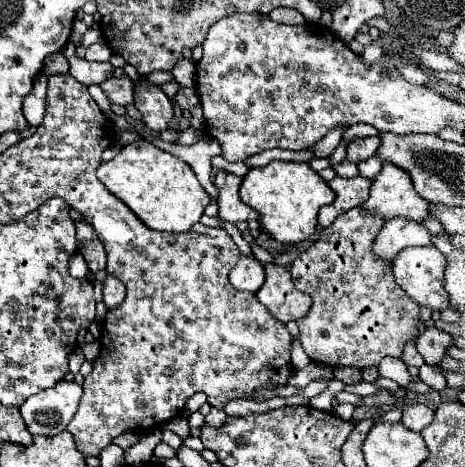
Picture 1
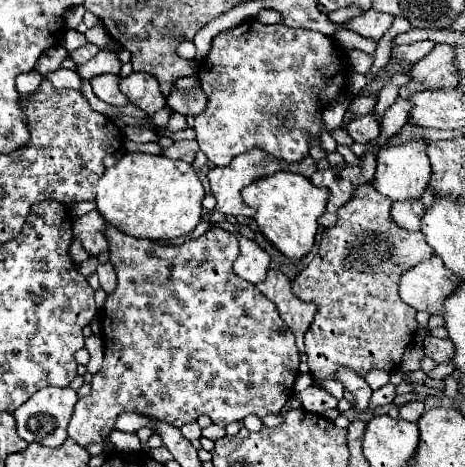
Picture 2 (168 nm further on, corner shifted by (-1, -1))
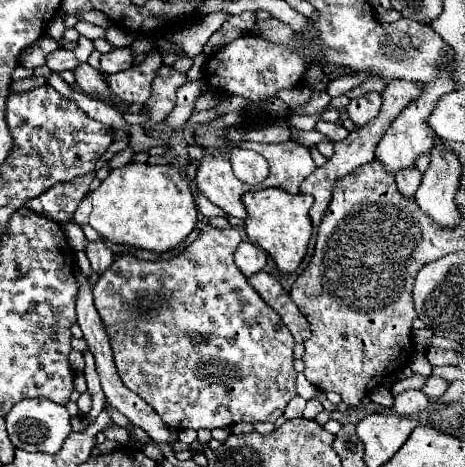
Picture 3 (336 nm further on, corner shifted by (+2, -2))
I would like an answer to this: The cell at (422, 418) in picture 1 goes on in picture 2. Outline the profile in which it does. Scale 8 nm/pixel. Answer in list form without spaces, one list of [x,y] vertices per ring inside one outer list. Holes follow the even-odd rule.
[[[409,401],[401,407],[401,419],[405,421],[419,421],[419,417],[425,413],[425,407],[423,407],[423,401]]]

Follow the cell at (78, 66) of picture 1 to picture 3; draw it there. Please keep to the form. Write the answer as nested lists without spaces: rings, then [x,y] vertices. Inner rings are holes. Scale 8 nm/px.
[[[116,48],[108,54],[102,54],[102,72],[104,74],[116,74],[120,70],[130,68],[134,62],[134,52],[130,48]]]

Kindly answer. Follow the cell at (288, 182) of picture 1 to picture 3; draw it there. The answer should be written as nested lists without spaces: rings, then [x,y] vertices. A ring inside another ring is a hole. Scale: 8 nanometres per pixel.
[[[264,188],[258,192],[246,192],[242,196],[242,202],[248,212],[248,216],[244,218],[244,228],[248,238],[254,244],[258,244],[264,252],[268,252],[284,274],[294,272],[300,266],[302,258],[306,256],[308,240],[312,236],[312,222],[308,210],[314,198],[302,194],[292,196],[282,188]]]

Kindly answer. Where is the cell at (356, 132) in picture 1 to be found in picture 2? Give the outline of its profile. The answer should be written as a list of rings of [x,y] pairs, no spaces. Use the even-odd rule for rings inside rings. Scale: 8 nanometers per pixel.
[[[385,85],[379,93],[379,99],[377,99],[377,105],[373,109],[373,115],[377,117],[377,121],[381,123],[383,121],[383,113],[397,101],[397,95],[399,95],[399,87],[397,85]]]

